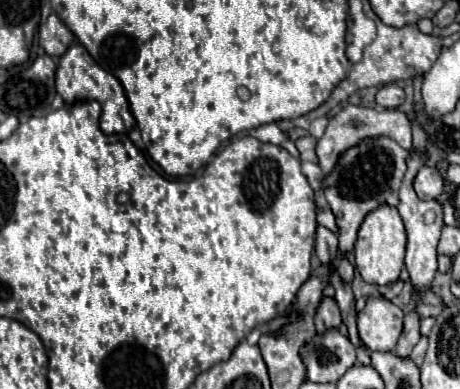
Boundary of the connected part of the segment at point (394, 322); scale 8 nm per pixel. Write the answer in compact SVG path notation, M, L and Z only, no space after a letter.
M367 298L365 308L357 314L361 342L371 352L391 352L403 332L403 318L401 308L389 300Z

